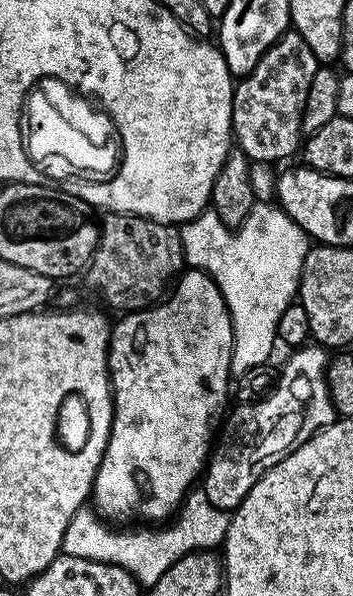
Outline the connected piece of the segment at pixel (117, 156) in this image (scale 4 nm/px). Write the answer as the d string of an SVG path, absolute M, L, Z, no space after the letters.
M40 73L40 77L32 77L32 81L24 85L24 93L20 93L20 109L16 109L16 113L22 117L22 121L26 121L26 135L32 137L30 145L34 157L60 153L78 167L104 169L104 185L112 185L112 181L120 177L120 169L124 169L124 157L128 157L128 149L124 149L124 133L120 133L120 125L110 119L110 133L104 141L100 143L86 141L80 133L76 133L76 127L59 113L58 107L54 107L54 100L48 99L43 105L42 102L34 99L34 90L45 83L51 83L55 77L57 77L56 73Z

